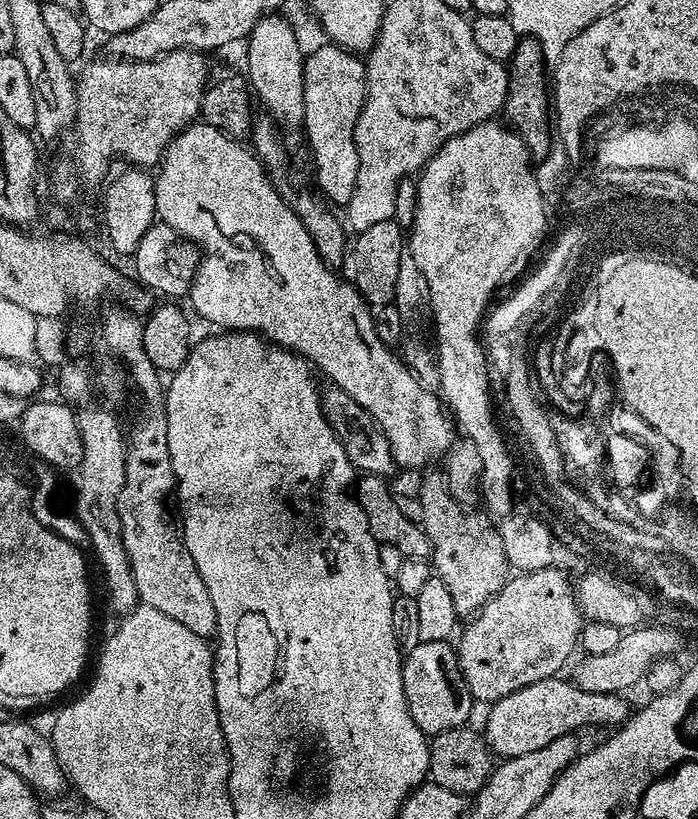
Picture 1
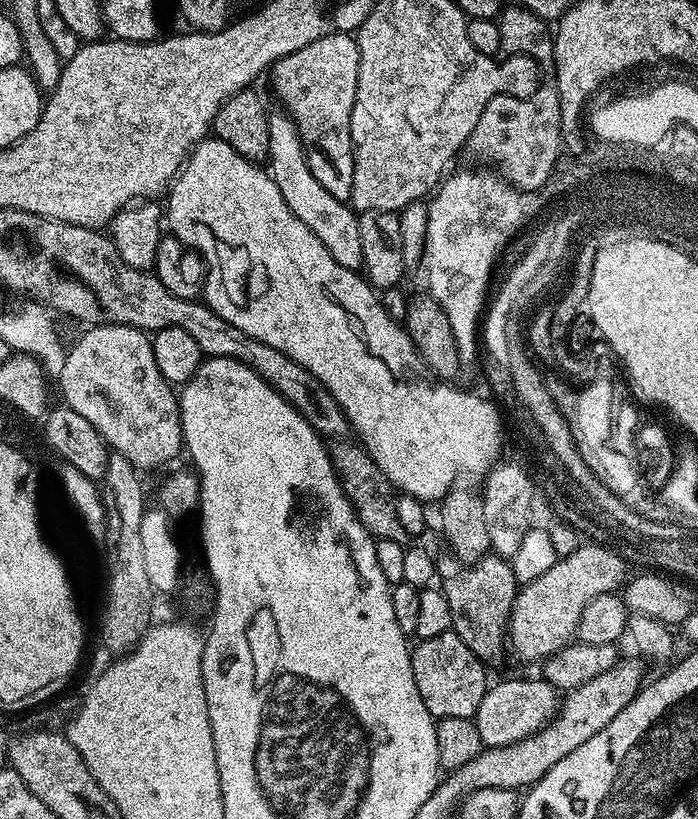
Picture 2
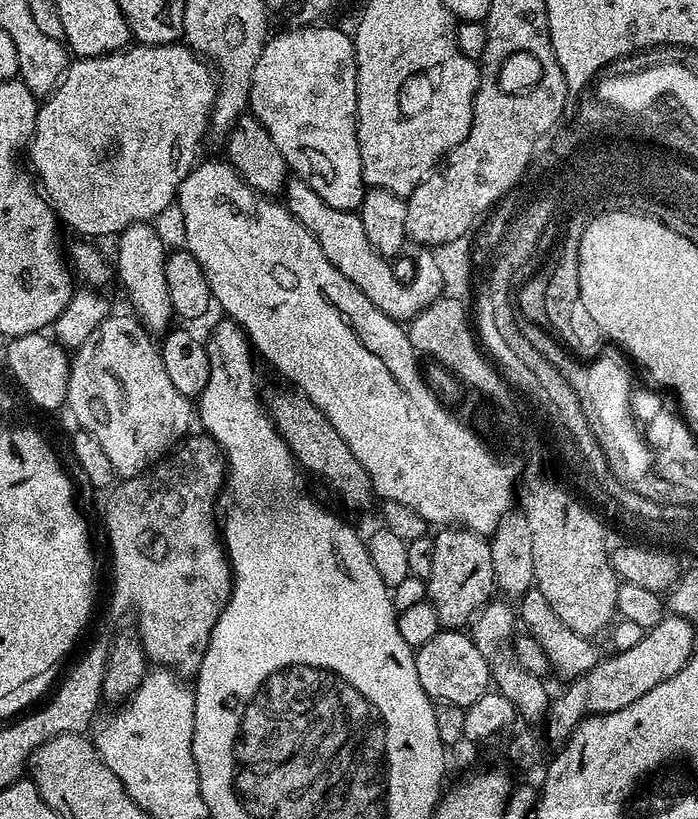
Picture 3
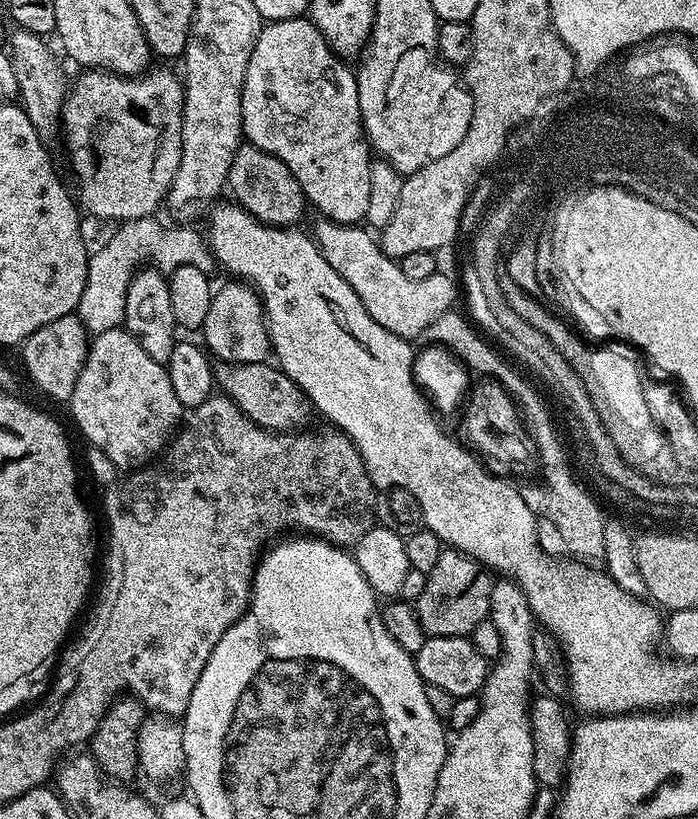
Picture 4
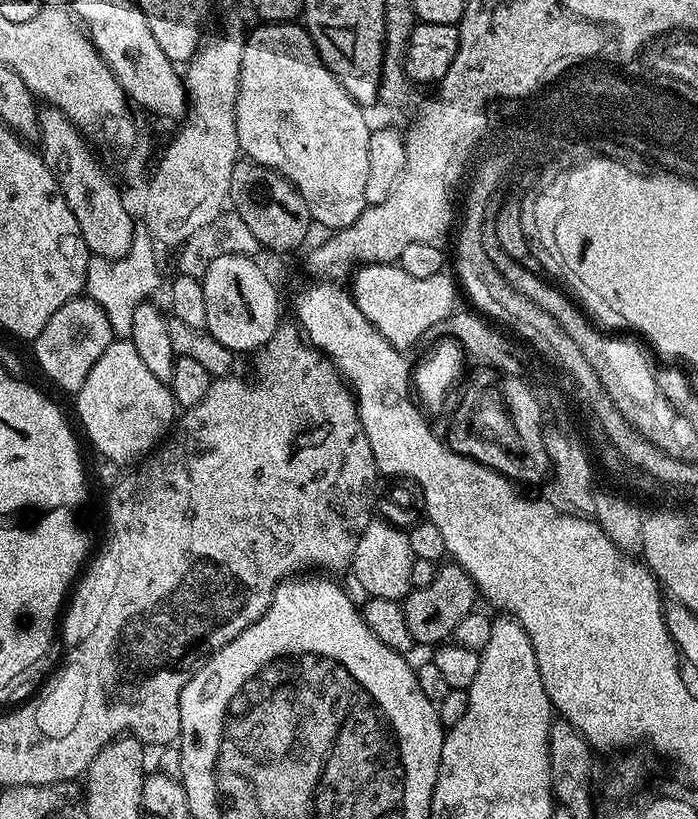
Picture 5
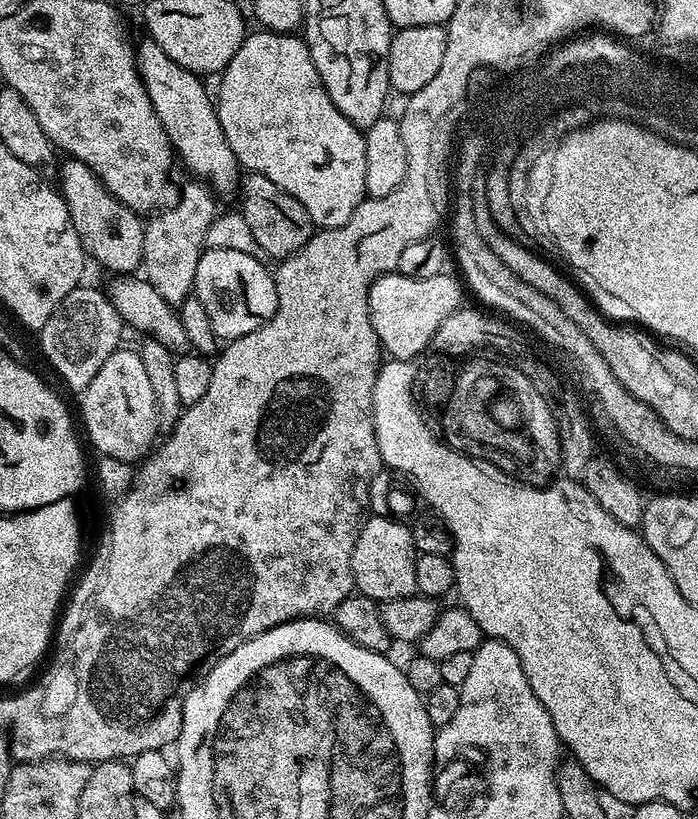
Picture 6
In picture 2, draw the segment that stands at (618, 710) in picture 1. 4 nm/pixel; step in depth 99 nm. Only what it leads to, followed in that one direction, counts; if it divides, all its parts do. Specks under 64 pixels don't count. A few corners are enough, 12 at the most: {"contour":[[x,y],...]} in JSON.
{"contour":[[500,680],[474,717],[484,748],[522,742],[552,721],[547,680]]}

